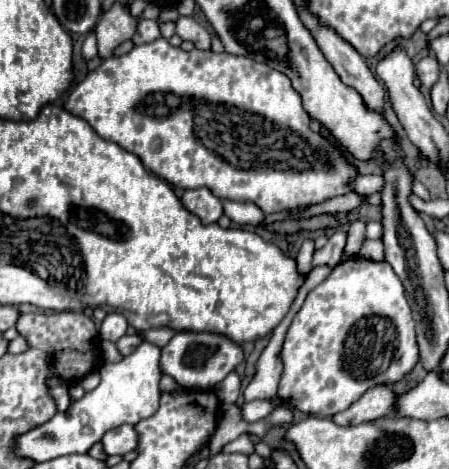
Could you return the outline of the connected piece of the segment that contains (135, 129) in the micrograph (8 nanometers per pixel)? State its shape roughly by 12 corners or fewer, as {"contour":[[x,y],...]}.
{"contour":[[158,38],[66,110],[264,214],[350,192],[286,74]]}

